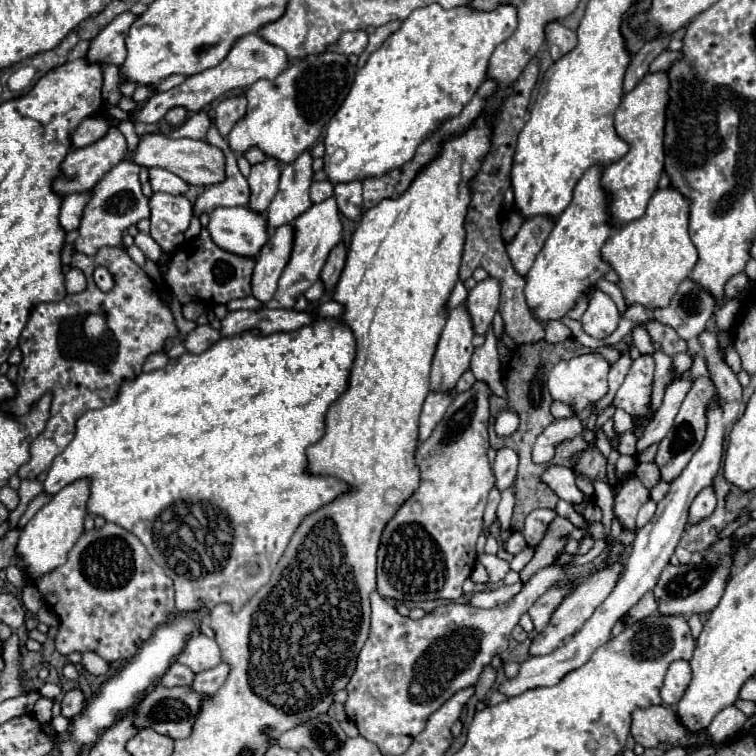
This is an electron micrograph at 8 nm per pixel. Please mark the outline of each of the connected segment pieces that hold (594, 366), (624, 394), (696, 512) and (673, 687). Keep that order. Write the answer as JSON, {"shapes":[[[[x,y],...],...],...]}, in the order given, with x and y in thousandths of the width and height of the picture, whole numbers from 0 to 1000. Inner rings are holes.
{"shapes":[[[[791,467],[741,478],[725,493],[725,517],[730,528],[770,544],[778,533],[788,533],[804,520],[804,485],[804,478]]],[[[847,470],[836,480],[833,493],[828,496],[823,512],[817,515],[810,536],[825,541],[828,546],[833,546],[839,552],[841,552],[841,546],[847,546],[847,549],[854,546],[852,533],[857,536],[857,528],[860,528],[860,520],[862,520],[862,512],[857,509],[857,507],[862,507],[862,499],[865,499],[862,470]],[[844,538],[852,538],[852,541],[844,541]]],[[[934,644],[931,649],[926,649],[918,660],[918,665],[913,668],[913,681],[910,681],[910,692],[926,692],[929,687],[934,687],[937,681],[942,681],[947,671],[947,655],[942,644]]],[[[892,874],[886,880],[881,898],[878,898],[878,906],[873,911],[876,930],[881,935],[894,935],[897,925],[902,922],[907,909],[913,906],[913,898],[915,898],[915,888],[913,888],[910,874]]]]}

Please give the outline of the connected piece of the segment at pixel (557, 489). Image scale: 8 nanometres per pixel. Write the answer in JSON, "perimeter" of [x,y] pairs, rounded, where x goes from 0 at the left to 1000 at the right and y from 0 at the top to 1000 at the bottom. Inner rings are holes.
{"perimeter":[[[730,615],[725,618],[725,623],[717,628],[717,636],[728,642],[728,647],[746,663],[765,668],[772,663],[772,652],[762,644],[759,639],[759,623],[751,618],[738,618]]]}

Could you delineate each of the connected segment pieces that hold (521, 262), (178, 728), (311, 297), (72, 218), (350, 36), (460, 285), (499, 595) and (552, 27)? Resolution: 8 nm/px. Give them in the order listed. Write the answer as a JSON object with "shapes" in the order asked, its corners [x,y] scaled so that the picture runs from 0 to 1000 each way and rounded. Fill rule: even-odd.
{"shapes":[[[[706,287],[706,290],[698,290],[685,311],[677,316],[677,321],[669,324],[669,332],[672,332],[672,340],[677,343],[677,351],[680,351],[680,358],[685,364],[696,364],[714,332],[714,327],[720,324],[722,313],[728,311],[733,295],[725,290],[725,287]]],[[[206,906],[201,914],[196,914],[188,927],[183,930],[183,935],[177,938],[180,948],[177,948],[177,962],[183,964],[204,964],[212,972],[222,972],[228,978],[243,978],[251,972],[254,967],[254,956],[265,940],[265,930],[267,930],[270,919],[254,914],[251,909],[217,909],[217,906]]],[[[418,372],[418,374],[405,385],[402,393],[407,396],[407,401],[421,401],[421,398],[429,393],[429,377],[426,377],[426,372]]],[[[95,255],[95,258],[82,263],[77,292],[79,292],[79,300],[85,306],[101,306],[103,303],[106,284],[108,284],[116,263],[119,263],[119,255]]],[[[468,41],[468,44],[455,44],[447,57],[437,60],[434,67],[447,67],[452,73],[463,73],[463,70],[471,70],[476,73],[481,67],[487,57],[487,44],[484,41]]],[[[608,369],[608,372],[603,374],[603,380],[601,380],[601,385],[598,385],[595,396],[593,396],[593,406],[595,406],[595,409],[608,406],[608,403],[616,398],[616,390],[619,390],[619,382],[614,380],[614,372]]],[[[685,769],[685,771],[680,771],[680,774],[661,774],[661,776],[656,776],[656,779],[630,784],[630,787],[622,792],[622,800],[627,800],[627,803],[640,803],[640,806],[664,800],[664,798],[669,798],[672,792],[677,792],[683,784],[688,784],[690,774],[693,774],[693,771]]],[[[725,30],[722,36],[722,60],[728,65],[730,78],[741,78],[746,75],[751,67],[757,67],[757,62],[762,62],[762,44],[749,38],[741,30]]]]}

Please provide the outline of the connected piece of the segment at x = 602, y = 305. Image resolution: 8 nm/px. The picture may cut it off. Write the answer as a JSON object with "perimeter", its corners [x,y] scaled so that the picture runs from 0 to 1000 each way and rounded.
{"perimeter":[[[786,385],[780,390],[780,403],[778,403],[775,414],[770,417],[767,427],[778,443],[783,443],[788,448],[799,448],[815,438],[815,433],[820,427],[820,417],[817,417],[812,398],[802,388]]]}

